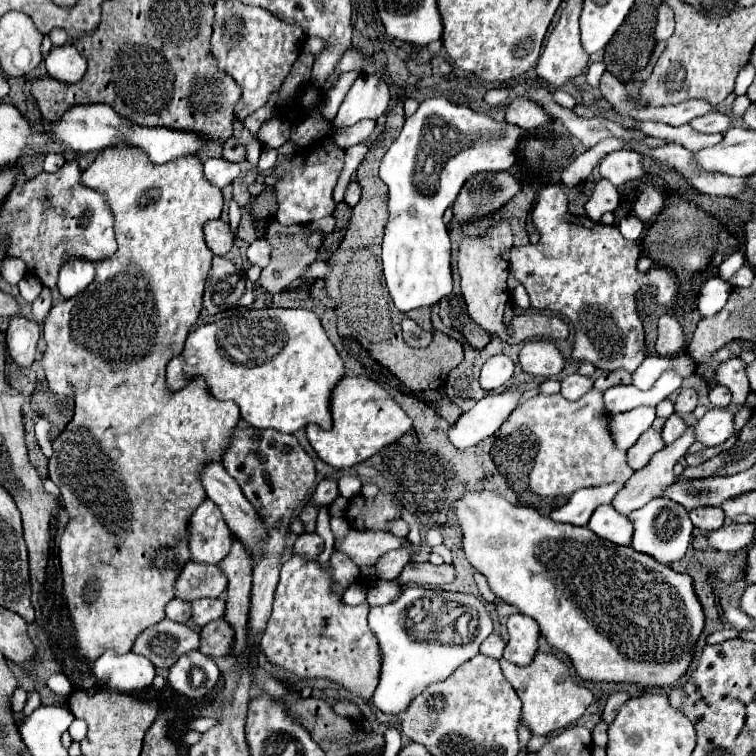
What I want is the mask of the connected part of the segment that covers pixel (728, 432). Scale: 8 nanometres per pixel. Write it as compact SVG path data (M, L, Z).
M710 408L696 424L694 424L694 438L696 442L704 444L706 448L722 444L726 438L736 434L734 428L734 414L724 408Z

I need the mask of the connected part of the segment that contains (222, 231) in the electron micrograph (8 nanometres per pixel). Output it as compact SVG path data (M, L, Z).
M210 220L210 222L206 222L204 224L204 236L206 236L208 248L216 256L224 256L232 248L232 242L234 242L230 226L224 224L222 220Z

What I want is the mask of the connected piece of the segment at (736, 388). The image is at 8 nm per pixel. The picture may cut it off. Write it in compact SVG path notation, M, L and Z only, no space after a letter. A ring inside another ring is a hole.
M730 358L722 362L714 374L714 382L720 386L726 386L734 394L734 404L744 404L744 398L750 392L744 368L746 364L740 358Z

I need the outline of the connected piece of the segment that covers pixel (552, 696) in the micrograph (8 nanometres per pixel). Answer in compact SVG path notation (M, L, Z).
M536 654L530 666L518 666L502 660L502 674L522 700L522 720L526 728L536 736L548 736L556 730L564 730L576 724L576 720L592 702L592 692L584 686L578 686L570 676L568 666L554 654Z

